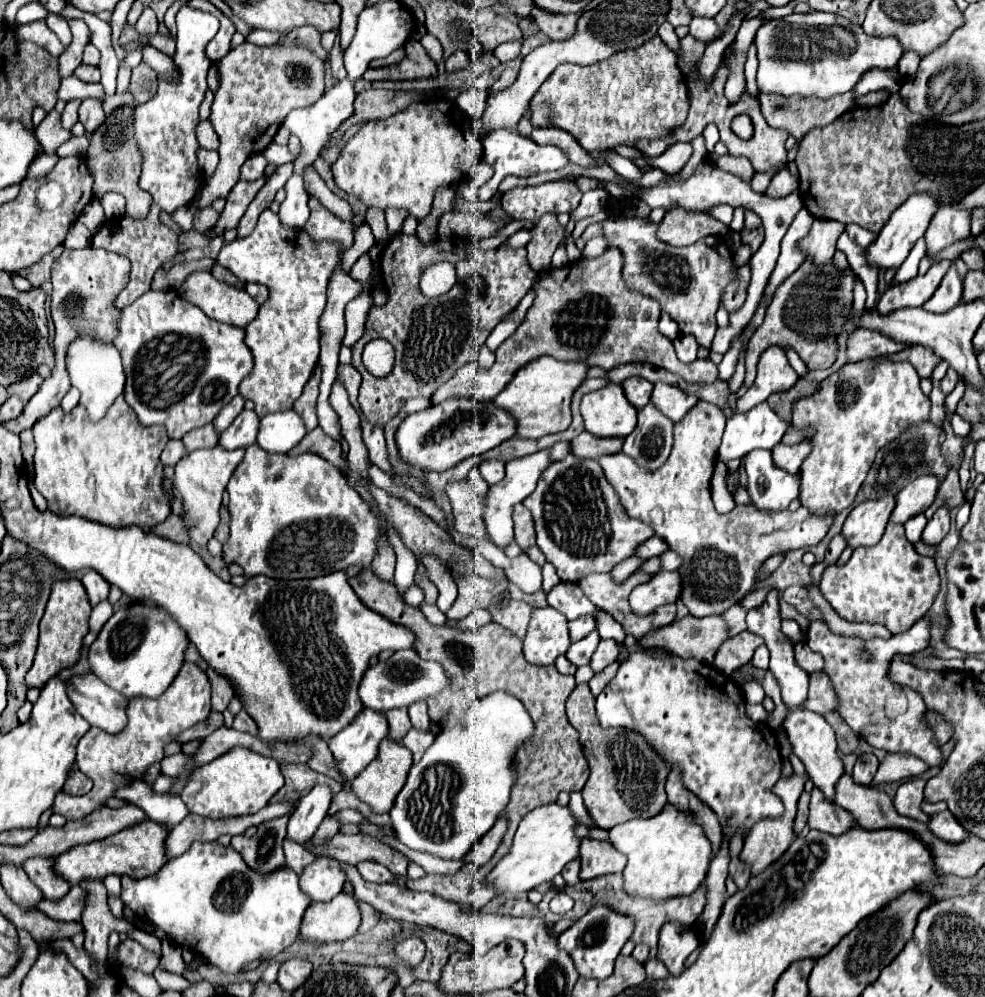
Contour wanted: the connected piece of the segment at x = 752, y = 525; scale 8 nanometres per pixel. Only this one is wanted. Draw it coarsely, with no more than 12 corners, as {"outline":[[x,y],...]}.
{"outline":[[699,400],[655,472],[599,458],[631,518],[683,558],[681,600],[723,614],[769,556],[819,544],[807,508],[715,512],[727,416]]}

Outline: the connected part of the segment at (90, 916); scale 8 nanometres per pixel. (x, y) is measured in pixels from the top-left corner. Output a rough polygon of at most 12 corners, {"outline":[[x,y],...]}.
{"outline":[[99,880],[81,882],[89,898],[81,916],[85,950],[107,966],[109,934],[137,926],[109,912]]}

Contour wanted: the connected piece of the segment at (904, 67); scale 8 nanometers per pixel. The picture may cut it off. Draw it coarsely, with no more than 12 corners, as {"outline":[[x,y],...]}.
{"outline":[[905,52],[899,60],[899,72],[913,76],[919,66],[915,52]]}

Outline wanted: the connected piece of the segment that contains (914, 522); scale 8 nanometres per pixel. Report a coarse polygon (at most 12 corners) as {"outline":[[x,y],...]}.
{"outline":[[917,514],[905,522],[907,540],[921,540],[925,514]]}

